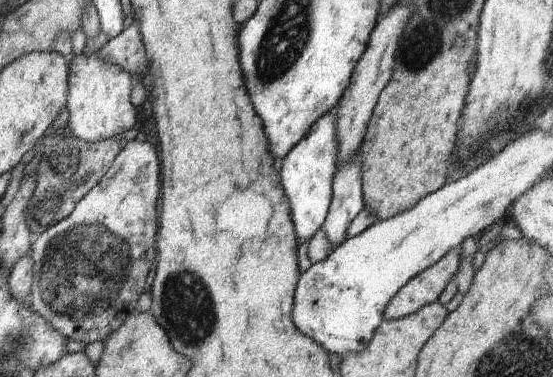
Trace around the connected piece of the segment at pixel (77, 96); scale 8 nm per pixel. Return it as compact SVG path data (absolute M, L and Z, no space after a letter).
M98 52L91 55L75 55L69 60L72 61L72 65L68 77L66 105L70 114L67 123L70 133L82 143L96 143L134 129L137 114L130 102L130 96L135 79L126 71L122 71L118 65L102 61Z

